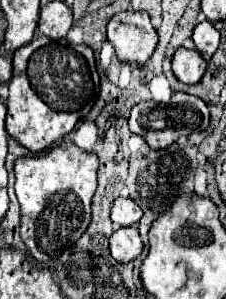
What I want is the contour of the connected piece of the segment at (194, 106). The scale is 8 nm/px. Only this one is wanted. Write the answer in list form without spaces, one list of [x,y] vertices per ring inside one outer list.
[[[178,91],[172,95],[170,103],[166,105],[154,103],[154,101],[140,101],[138,105],[134,105],[130,111],[128,125],[130,125],[130,131],[136,135],[142,135],[152,149],[164,149],[176,143],[178,137],[182,135],[190,135],[192,131],[206,131],[210,127],[210,111],[200,97]]]

